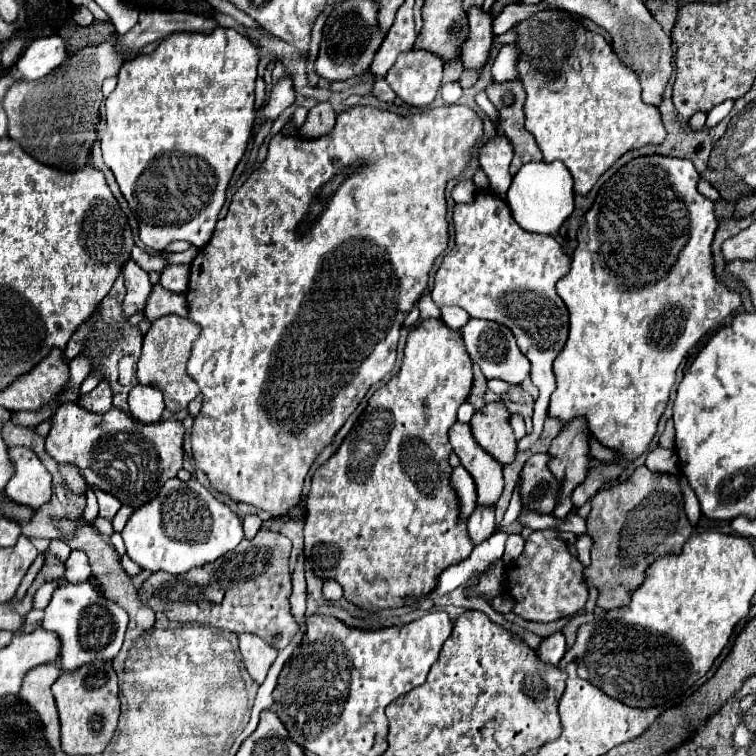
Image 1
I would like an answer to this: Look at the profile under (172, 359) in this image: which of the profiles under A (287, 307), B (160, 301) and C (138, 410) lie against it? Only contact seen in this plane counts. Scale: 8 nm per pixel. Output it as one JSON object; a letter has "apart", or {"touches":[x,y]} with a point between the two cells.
{"A":{"touches":[190,353]},"B":{"touches":[170,314]},"C":{"touches":[157,388]}}

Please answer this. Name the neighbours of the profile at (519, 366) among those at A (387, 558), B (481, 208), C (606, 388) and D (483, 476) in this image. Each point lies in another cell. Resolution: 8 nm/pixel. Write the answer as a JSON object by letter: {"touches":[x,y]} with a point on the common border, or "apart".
{"A":{"touches":[465,347]},"B":{"touches":[513,336]},"C":"apart","D":"apart"}

